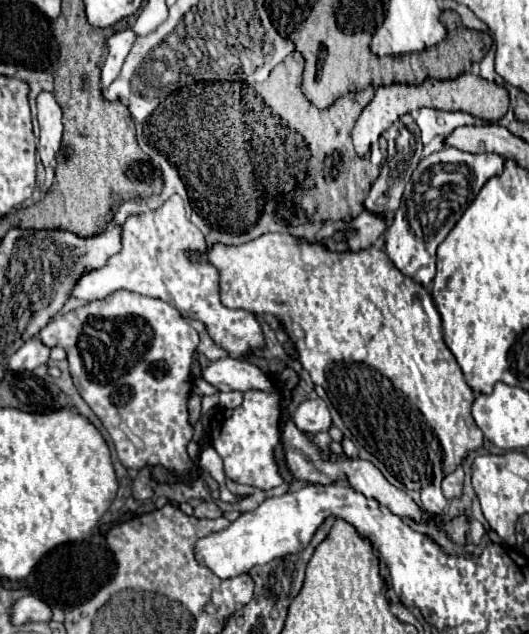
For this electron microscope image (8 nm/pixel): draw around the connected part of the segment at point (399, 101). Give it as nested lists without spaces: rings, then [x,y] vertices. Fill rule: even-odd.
[[[465,73],[459,75],[453,81],[435,81],[435,79],[427,79],[423,85],[389,85],[389,87],[379,87],[375,91],[373,101],[363,109],[361,117],[357,119],[355,127],[353,127],[353,145],[355,145],[355,153],[359,157],[363,157],[365,153],[369,153],[369,147],[381,137],[381,133],[385,133],[401,115],[405,113],[413,113],[417,109],[423,107],[433,107],[433,109],[441,109],[441,111],[465,111],[471,113],[473,117],[479,117],[487,123],[497,123],[499,119],[505,117],[507,109],[509,109],[509,95],[503,87],[485,81],[477,75]]]

